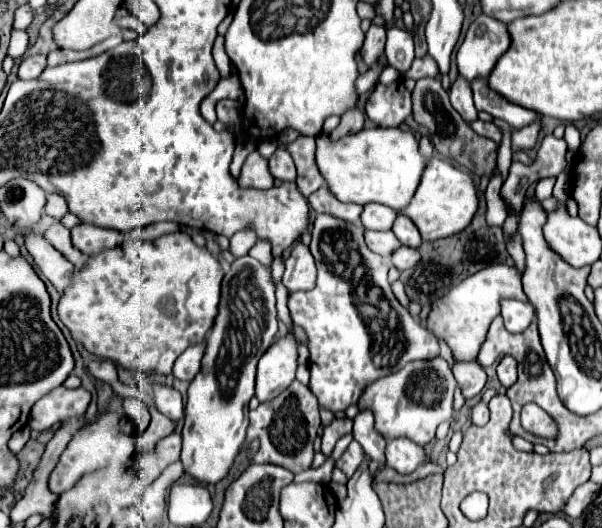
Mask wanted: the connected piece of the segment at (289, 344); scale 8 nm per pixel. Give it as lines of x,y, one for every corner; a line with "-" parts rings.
288,334
266,350
258,362
256,374
256,398
260,402
276,398
284,388
290,386
298,368
296,356
296,338

